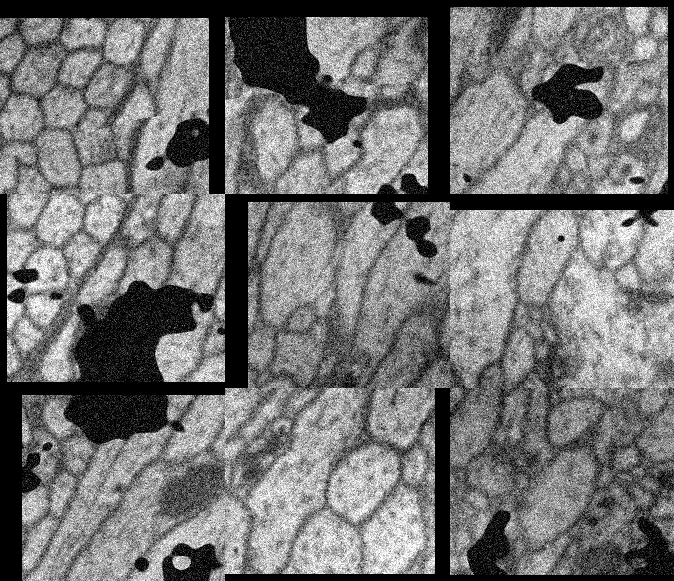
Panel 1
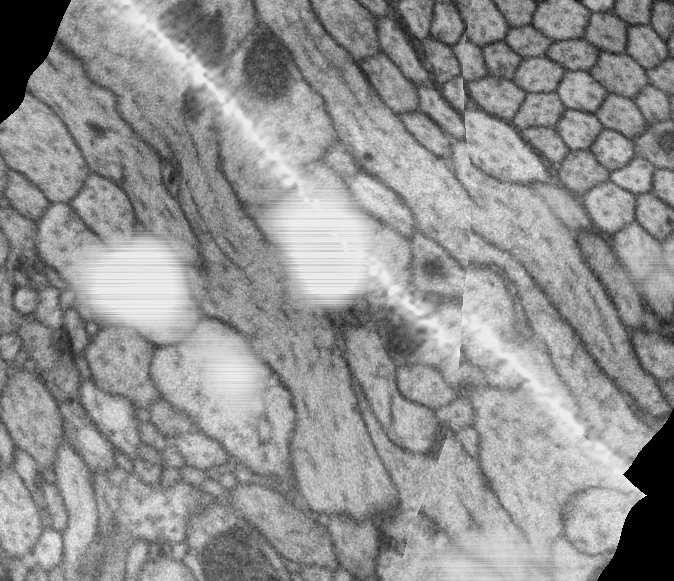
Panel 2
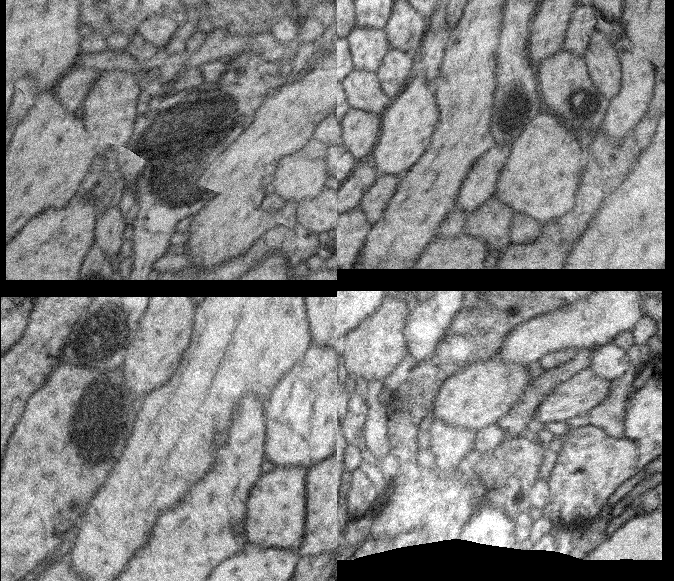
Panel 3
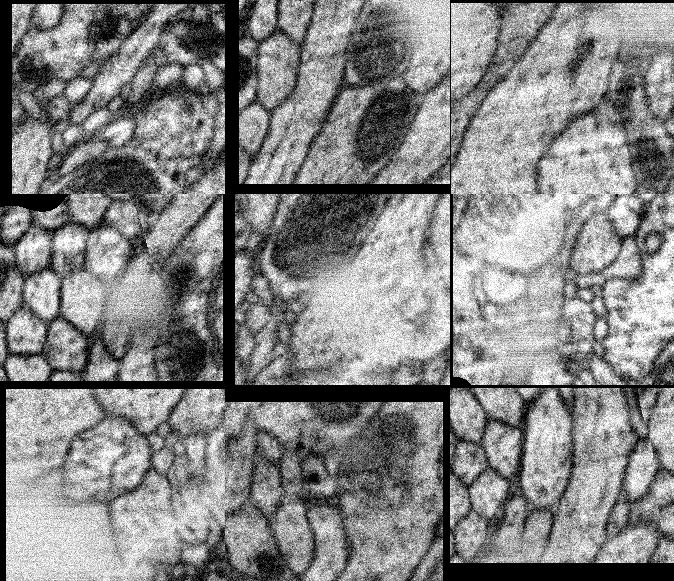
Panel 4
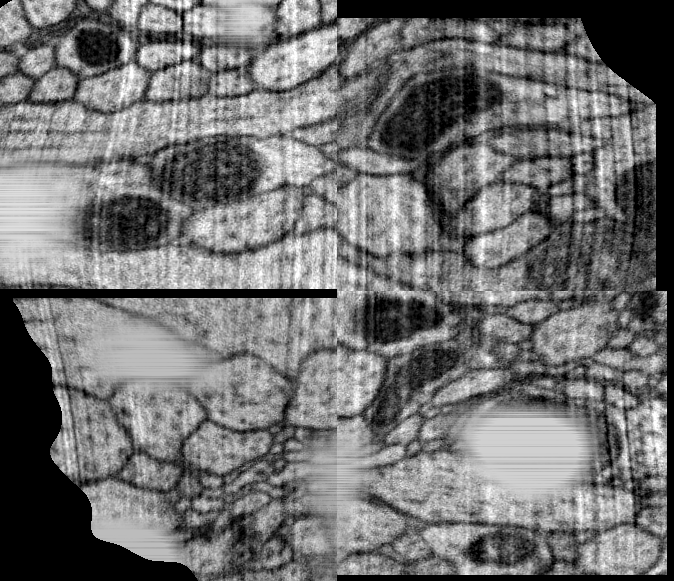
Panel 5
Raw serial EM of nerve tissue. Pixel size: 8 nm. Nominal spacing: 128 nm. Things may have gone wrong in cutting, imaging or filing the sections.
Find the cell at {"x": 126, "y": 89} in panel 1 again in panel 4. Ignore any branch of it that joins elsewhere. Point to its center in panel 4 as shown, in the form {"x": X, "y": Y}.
{"x": 67, "y": 350}

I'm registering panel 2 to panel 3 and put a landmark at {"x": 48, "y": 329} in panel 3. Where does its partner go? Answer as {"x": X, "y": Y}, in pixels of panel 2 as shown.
{"x": 308, "y": 35}

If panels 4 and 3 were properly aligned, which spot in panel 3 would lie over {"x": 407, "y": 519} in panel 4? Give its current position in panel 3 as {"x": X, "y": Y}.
{"x": 41, "y": 41}

